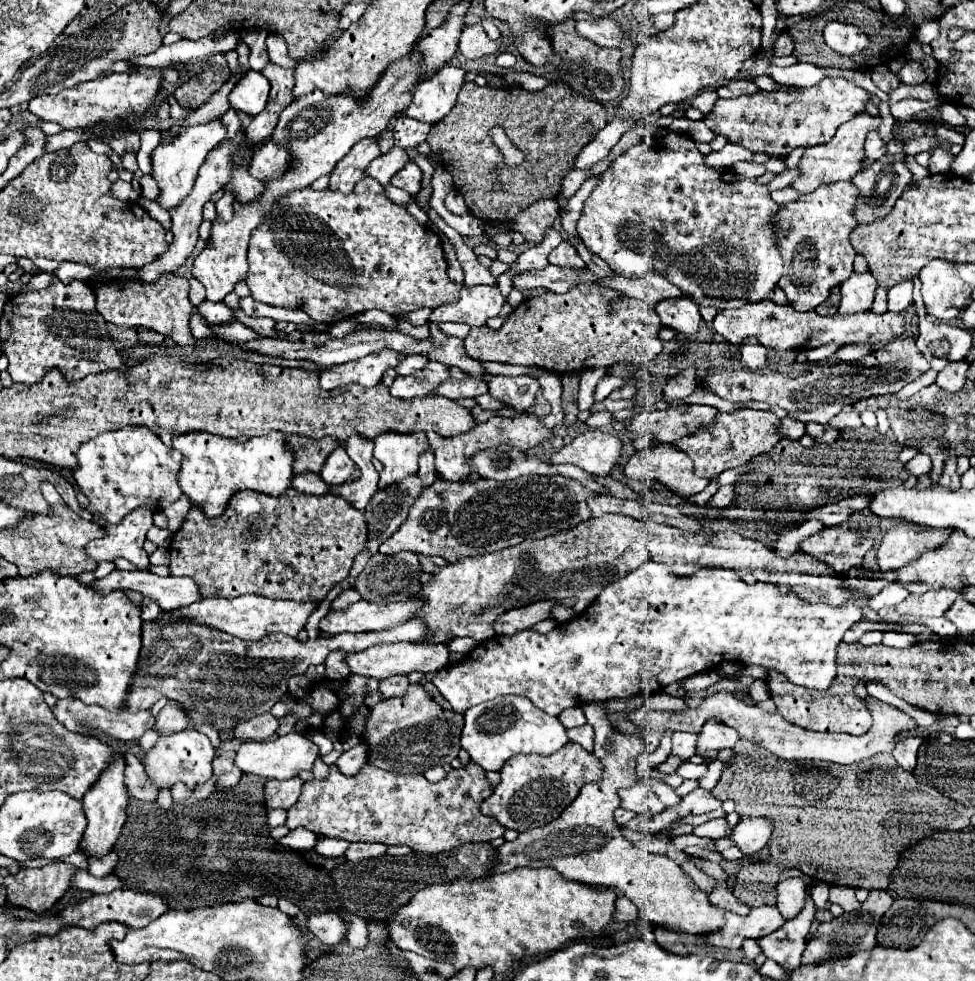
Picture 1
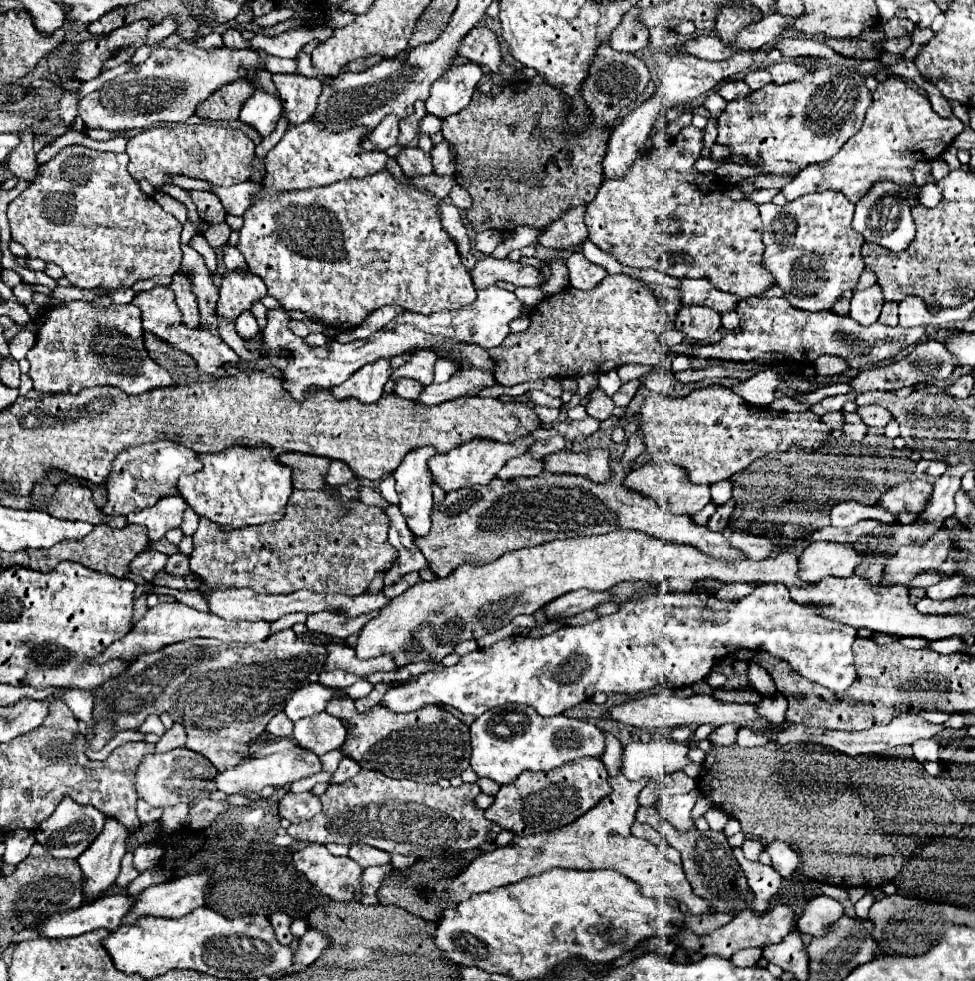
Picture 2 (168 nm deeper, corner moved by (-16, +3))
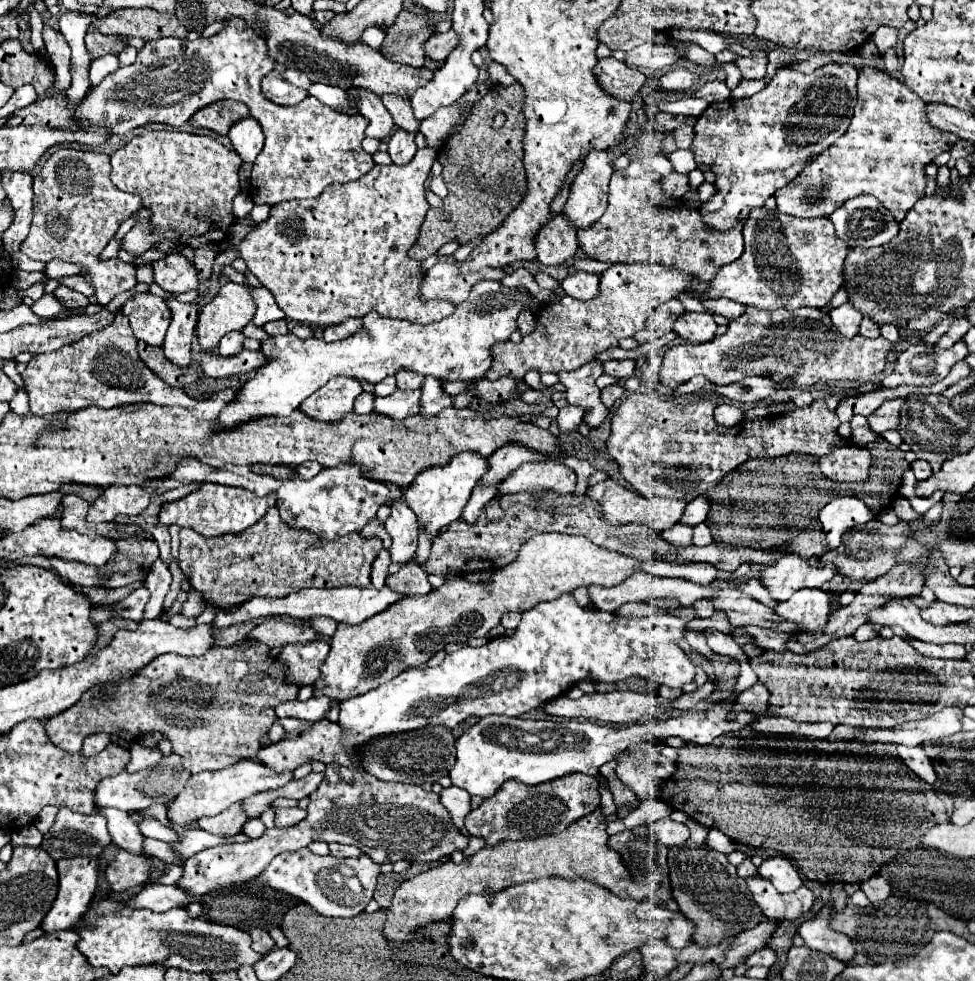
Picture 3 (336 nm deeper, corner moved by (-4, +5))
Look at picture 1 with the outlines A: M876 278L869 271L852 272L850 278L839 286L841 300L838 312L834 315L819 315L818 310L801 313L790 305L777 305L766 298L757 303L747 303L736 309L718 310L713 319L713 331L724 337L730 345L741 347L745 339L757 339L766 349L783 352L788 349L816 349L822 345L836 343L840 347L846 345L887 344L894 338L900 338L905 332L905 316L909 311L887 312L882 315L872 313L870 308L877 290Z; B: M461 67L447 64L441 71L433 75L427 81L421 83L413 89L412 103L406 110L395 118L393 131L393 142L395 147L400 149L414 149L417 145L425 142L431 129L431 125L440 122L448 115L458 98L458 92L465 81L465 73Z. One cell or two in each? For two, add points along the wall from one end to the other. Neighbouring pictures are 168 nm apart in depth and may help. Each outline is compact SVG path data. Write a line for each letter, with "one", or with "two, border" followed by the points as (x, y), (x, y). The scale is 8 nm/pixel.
A: two, border (869, 310), (846, 314), (836, 312)
B: two, border (402, 114), (407, 114), (430, 125)

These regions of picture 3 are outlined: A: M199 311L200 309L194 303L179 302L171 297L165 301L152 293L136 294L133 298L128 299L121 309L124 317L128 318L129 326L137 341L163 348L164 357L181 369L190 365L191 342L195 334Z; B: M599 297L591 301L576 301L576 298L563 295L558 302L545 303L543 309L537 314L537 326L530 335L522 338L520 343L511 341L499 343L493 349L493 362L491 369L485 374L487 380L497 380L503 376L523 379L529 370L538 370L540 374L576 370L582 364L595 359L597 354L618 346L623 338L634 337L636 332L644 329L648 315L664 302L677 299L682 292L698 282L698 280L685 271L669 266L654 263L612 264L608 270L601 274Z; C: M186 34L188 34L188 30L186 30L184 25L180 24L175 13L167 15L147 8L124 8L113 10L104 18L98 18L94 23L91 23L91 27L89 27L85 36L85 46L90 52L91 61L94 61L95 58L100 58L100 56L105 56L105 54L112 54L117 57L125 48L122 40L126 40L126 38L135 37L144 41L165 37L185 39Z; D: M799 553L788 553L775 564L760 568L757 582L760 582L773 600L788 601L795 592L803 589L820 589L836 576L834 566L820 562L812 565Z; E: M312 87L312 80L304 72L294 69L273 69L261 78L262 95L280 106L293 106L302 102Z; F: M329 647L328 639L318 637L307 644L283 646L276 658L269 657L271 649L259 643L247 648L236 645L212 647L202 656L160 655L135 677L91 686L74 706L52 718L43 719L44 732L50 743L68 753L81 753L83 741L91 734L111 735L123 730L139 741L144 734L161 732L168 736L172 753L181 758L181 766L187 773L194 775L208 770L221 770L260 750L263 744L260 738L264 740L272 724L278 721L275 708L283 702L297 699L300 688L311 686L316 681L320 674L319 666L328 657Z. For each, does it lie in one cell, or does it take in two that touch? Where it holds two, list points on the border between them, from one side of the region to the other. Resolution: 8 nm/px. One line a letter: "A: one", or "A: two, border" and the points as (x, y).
A: two, border (165, 301), (170, 311), (170, 321), (164, 334), (162, 346)
B: one
C: two, border (91, 27), (105, 34), (127, 37)
D: one
E: two, border (281, 70), (280, 73), (288, 81), (307, 92)
F: two, border (277, 657), (276, 660), (281, 667), (283, 680), (287, 684), (294, 684), (298, 689)

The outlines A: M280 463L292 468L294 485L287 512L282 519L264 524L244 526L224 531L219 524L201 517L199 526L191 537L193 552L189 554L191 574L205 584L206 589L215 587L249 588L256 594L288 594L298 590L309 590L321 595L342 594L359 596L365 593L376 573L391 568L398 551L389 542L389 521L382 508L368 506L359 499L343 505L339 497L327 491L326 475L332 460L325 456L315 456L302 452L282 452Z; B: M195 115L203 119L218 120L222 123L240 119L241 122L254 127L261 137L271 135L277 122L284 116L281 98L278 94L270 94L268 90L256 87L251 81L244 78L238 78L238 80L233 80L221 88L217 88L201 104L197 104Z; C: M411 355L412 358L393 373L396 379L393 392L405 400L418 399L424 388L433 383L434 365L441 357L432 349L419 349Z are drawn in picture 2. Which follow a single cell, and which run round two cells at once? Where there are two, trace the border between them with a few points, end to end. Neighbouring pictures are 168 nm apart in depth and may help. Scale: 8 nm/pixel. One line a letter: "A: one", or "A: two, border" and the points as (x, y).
A: two, border (325, 488), (310, 489), (295, 489)
B: two, border (255, 86), (252, 93), (239, 109), (239, 118)
C: two, border (396, 380), (399, 377), (411, 377), (426, 385)

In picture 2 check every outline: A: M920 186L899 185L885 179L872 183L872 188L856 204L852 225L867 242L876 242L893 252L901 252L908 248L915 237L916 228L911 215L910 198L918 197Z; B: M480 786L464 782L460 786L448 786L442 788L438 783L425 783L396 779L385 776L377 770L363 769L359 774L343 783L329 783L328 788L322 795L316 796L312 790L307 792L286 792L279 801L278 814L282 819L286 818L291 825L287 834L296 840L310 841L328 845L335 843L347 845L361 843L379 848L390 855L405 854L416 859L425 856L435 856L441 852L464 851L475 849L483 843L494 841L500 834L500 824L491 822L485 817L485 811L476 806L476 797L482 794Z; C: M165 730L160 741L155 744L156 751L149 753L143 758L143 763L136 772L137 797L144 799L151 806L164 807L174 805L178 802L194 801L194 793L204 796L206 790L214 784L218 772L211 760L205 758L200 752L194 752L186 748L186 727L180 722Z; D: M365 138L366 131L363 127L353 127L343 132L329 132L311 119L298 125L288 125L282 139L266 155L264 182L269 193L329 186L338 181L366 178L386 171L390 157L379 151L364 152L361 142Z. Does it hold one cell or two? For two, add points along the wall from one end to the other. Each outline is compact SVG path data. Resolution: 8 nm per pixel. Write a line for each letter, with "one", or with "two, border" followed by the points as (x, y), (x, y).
A: one
B: two, border (320, 797), (321, 809), (319, 811), (308, 819), (291, 824)
C: two, border (185, 745), (179, 745), (166, 751), (156, 751)
D: one

